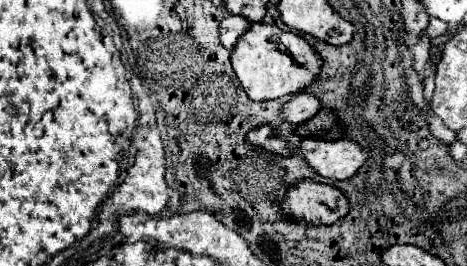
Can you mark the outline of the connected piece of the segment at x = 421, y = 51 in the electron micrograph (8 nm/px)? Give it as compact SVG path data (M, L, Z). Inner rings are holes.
M427 32L421 34L421 40L413 46L413 56L415 56L415 62L413 62L413 68L419 76L423 76L425 72L425 64L429 60L429 48L431 48L431 42L429 42L429 36Z

